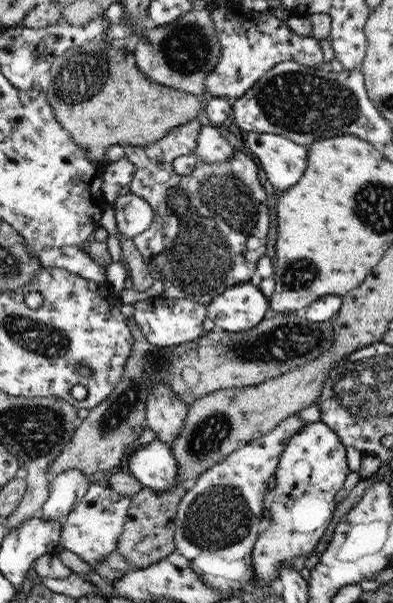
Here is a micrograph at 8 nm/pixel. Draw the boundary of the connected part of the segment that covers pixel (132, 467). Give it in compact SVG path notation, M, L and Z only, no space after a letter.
M158 439L138 445L136 451L132 451L128 471L143 487L154 491L170 491L179 479L178 462L171 446Z

